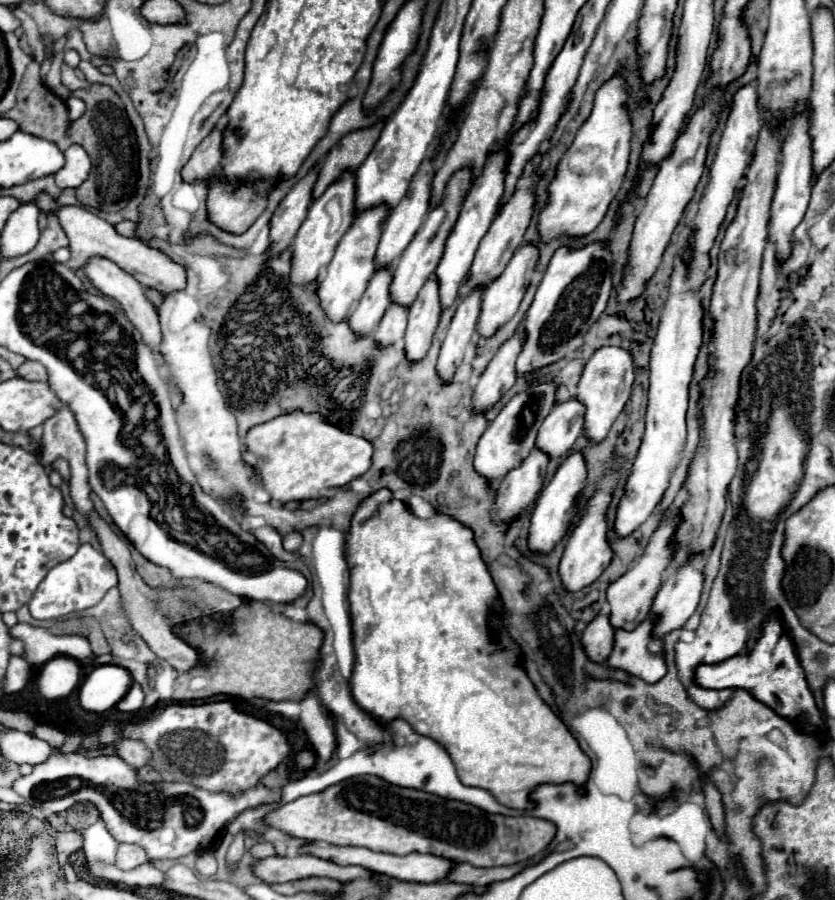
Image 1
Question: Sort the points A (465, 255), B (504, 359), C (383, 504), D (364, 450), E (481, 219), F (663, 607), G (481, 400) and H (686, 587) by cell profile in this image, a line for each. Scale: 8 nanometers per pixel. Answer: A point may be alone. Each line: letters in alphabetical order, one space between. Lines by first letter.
A E
B G
C
D
F H

